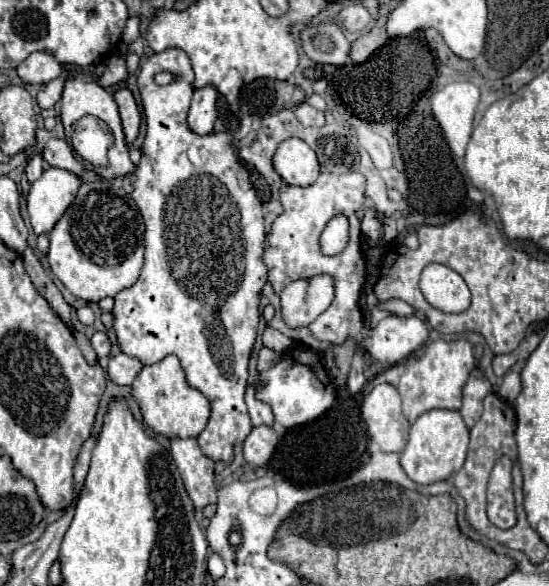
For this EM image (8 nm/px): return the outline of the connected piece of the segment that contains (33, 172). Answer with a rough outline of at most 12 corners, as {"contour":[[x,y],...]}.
{"contour":[[35,155],[27,167],[25,175],[33,183],[41,173],[41,155]]}

